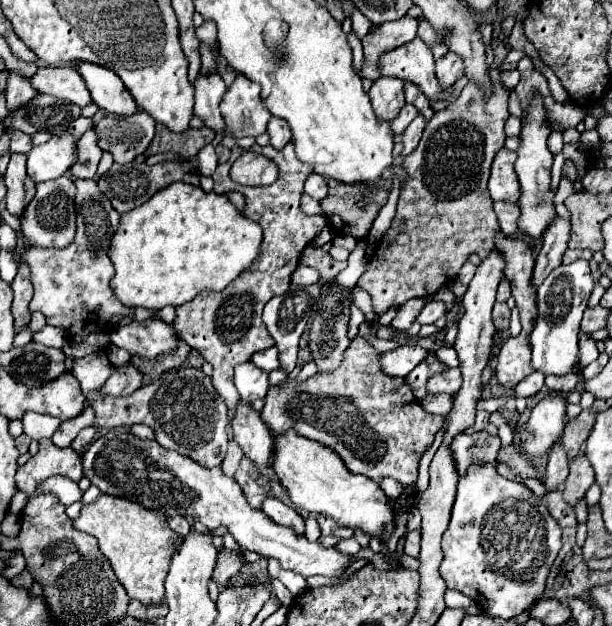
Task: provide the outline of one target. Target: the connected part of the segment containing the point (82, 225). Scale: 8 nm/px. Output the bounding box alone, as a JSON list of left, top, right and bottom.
[21,177,133,341]

